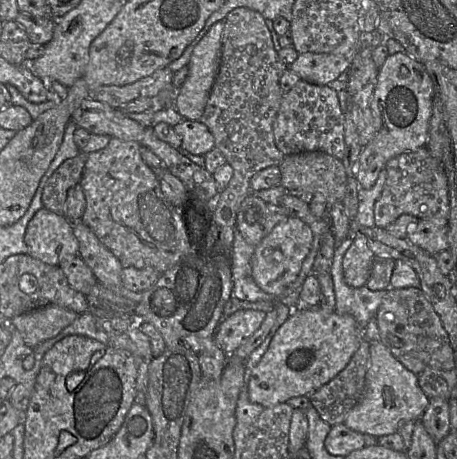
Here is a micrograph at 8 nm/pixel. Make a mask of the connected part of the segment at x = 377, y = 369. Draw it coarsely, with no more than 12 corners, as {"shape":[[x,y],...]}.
{"shape":[[380,340],[344,424],[380,437],[421,419],[429,398]]}

